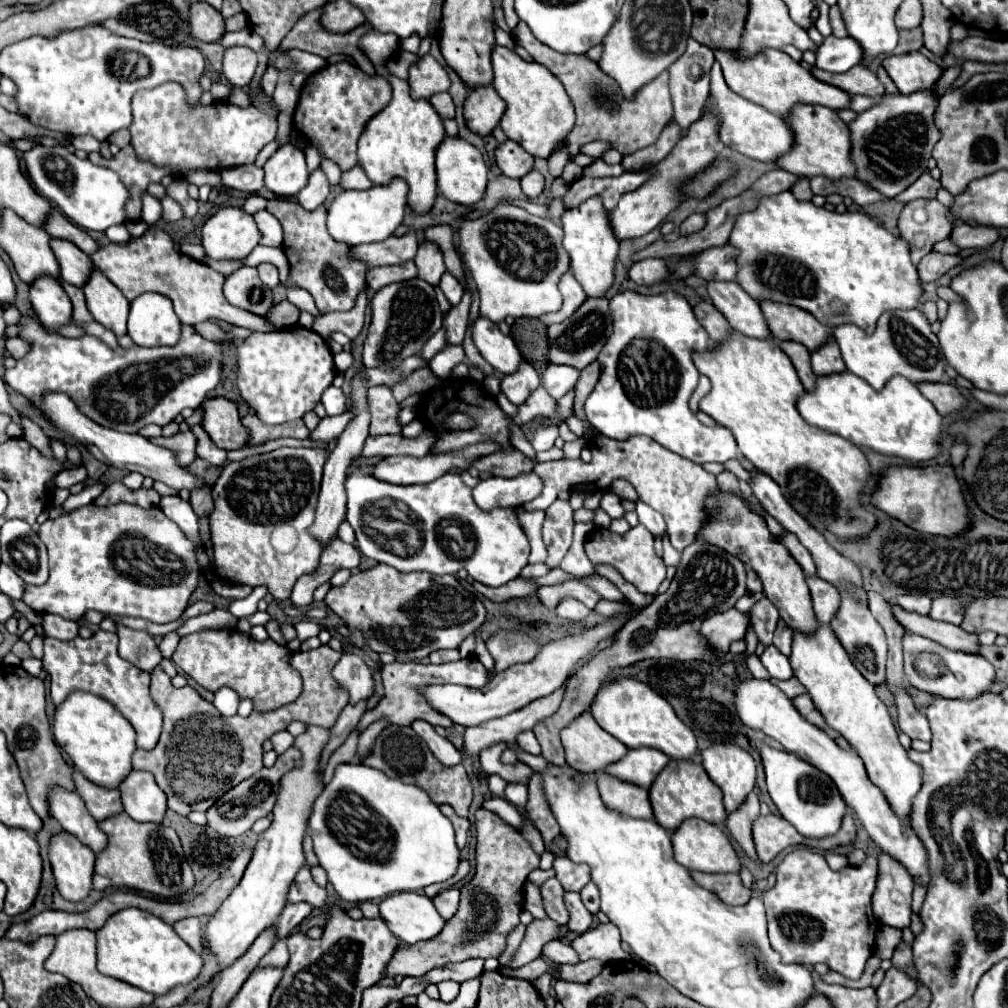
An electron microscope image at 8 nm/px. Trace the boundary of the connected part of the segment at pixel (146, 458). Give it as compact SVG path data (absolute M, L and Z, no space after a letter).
M52 393L52 395L44 395L44 403L40 403L40 411L58 427L62 429L64 433L76 437L80 443L84 443L88 447L88 451L102 463L106 465L114 465L118 469L124 469L124 471L136 471L136 473L142 473L144 477L152 477L154 481L162 481L166 483L168 487L174 487L174 489L188 489L188 491L194 491L194 489L200 489L200 487L208 487L208 483L196 475L192 475L184 465L178 463L174 451L170 449L164 449L164 447L158 447L154 443L150 443L148 439L144 439L142 435L134 433L134 435L122 435L120 431L112 431L112 429L106 429L106 427L100 427L98 423L94 423L92 419L88 419L86 415L82 415L76 407L76 403L72 403L72 399L64 393Z

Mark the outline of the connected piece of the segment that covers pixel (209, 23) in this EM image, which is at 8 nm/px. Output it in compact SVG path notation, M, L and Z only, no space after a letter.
M196 1L188 9L190 37L206 43L220 41L224 35L224 17L206 1Z

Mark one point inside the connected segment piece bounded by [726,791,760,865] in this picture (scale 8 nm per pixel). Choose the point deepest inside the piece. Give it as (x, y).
(739, 823)

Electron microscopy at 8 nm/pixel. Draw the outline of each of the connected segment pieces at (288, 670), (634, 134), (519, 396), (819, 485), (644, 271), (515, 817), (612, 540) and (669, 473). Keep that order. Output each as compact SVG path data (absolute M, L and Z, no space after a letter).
M202 629L186 635L178 641L172 661L180 671L192 677L200 687L216 693L222 687L230 687L240 699L250 699L254 711L274 711L300 697L302 679L296 669L290 667L292 653L274 643L272 639L254 641L250 635L240 635L236 629Z
M522 21L514 29L514 39L520 47L524 47L534 57L534 61L544 63L544 67L548 67L548 71L552 71L552 75L556 75L556 79L560 79L560 83L564 85L564 89L576 109L576 125L572 129L572 133L568 135L568 153L572 155L570 161L574 159L574 155L580 153L582 145L596 141L596 139L610 141L622 155L630 155L638 149L652 145L658 139L664 125L668 125L668 121L672 119L668 71L658 75L652 83L644 85L638 91L634 101L626 101L626 99L622 99L622 93L616 87L616 83L606 73L602 73L594 61L586 59L584 55L562 55L558 51L552 51L548 45L540 43L532 35L528 25Z
M522 363L518 373L502 377L502 393L514 405L522 405L538 385L540 385L540 377L530 363Z
M730 331L722 343L716 343L702 353L694 353L692 361L696 369L712 381L712 389L700 401L700 409L716 423L732 429L742 455L758 471L776 479L784 497L792 503L792 507L796 507L796 511L800 511L800 515L804 515L814 527L828 529L840 539L858 539L872 531L876 517L858 501L858 495L870 477L868 459L858 447L852 447L852 443L844 443L844 439L836 439L836 435L816 431L816 427L808 427L808 423L804 423L796 409L796 399L804 393L804 387L800 385L788 355L780 351L774 339L748 339L738 331Z
M644 259L630 267L630 279L638 285L654 285L666 279L668 267L664 259Z
M491 798L484 801L482 807L495 812L514 828L521 828L523 818L521 815L519 815L516 807L514 805L511 806L511 803L509 803L507 800L501 798Z
M636 525L626 535L616 535L608 529L596 527L586 537L586 555L594 565L610 565L614 567L628 583L632 583L638 591L656 595L660 583L666 579L666 565L654 553L654 539L644 525Z
M598 435L590 439L590 447L592 447L590 463L572 461L572 459L536 463L534 469L536 475L544 479L544 489L536 499L524 503L522 507L526 511L536 511L536 509L546 511L556 501L560 491L582 491L582 493L588 493L592 489L602 491L608 489L612 481L626 479L638 491L638 499L644 499L644 503L648 503L652 509L664 515L664 521L668 525L668 539L678 551L682 551L684 547L696 541L696 533L700 531L702 525L708 523L708 511L704 509L704 499L708 499L708 495L712 495L718 489L712 473L664 449L654 439L640 435L624 441L614 441L604 435Z

